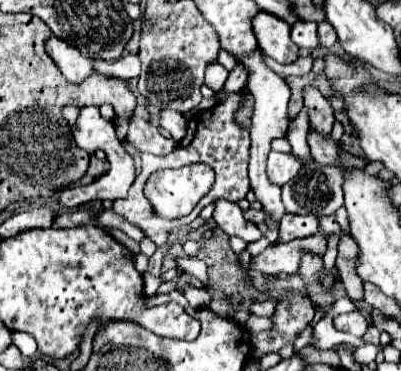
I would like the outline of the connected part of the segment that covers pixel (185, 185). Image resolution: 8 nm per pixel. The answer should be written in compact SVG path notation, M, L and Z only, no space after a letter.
M193 164L179 170L157 170L153 172L153 176L149 176L149 182L145 182L145 198L149 200L157 216L165 220L183 218L195 208L195 204L205 196L205 192L209 192L213 180L215 180L213 168L205 164Z

